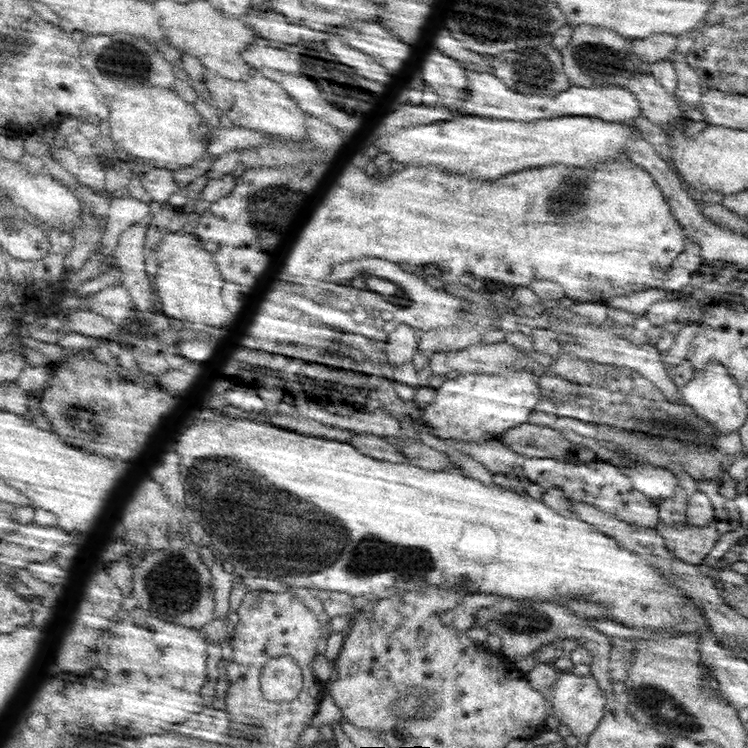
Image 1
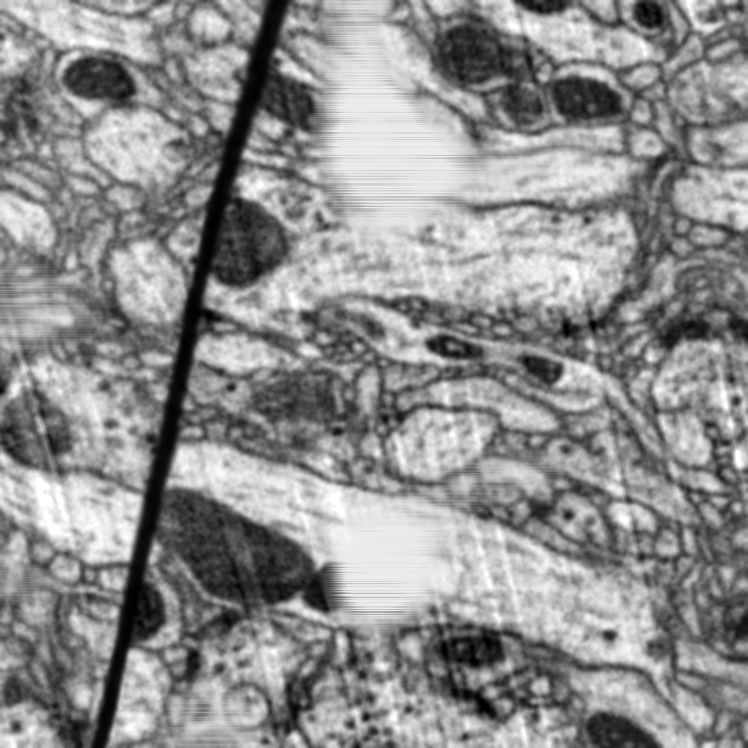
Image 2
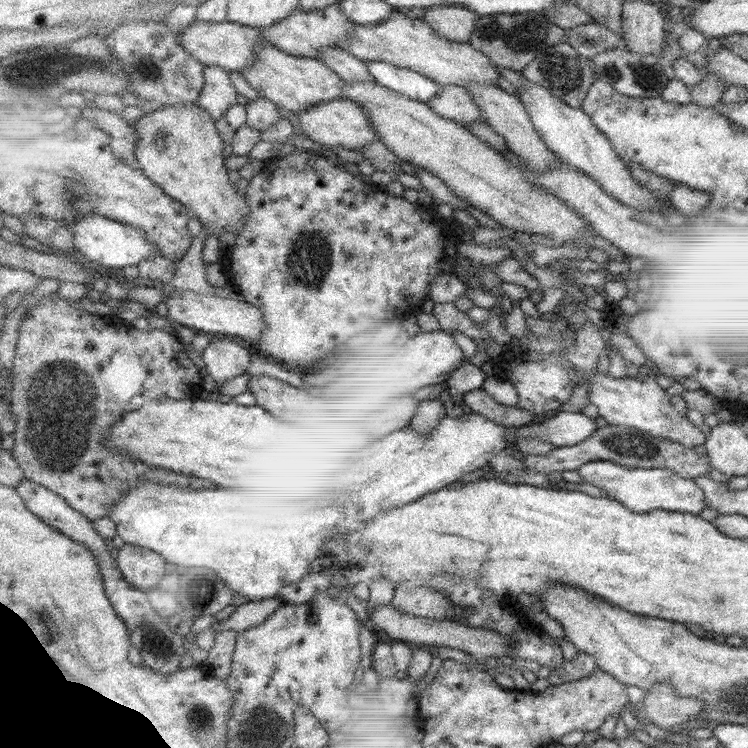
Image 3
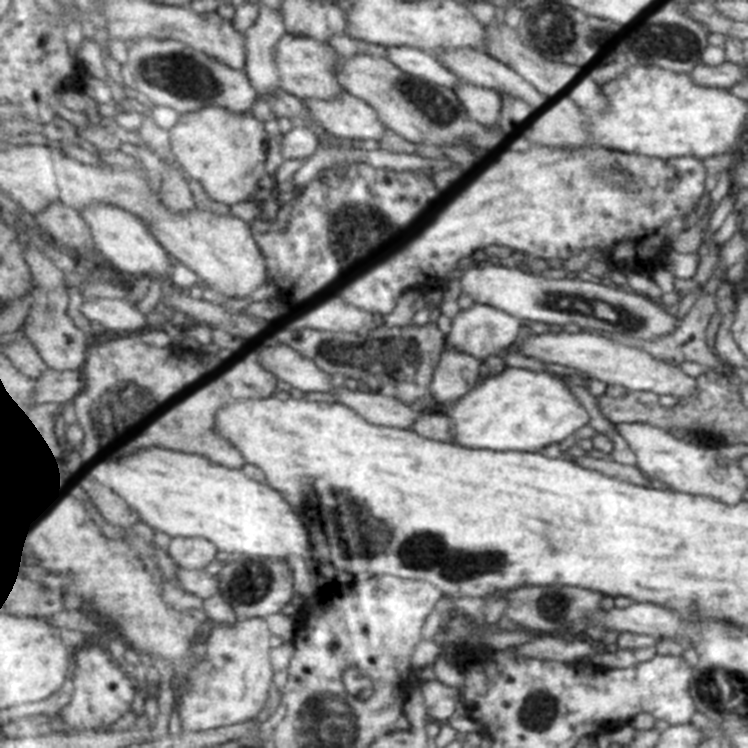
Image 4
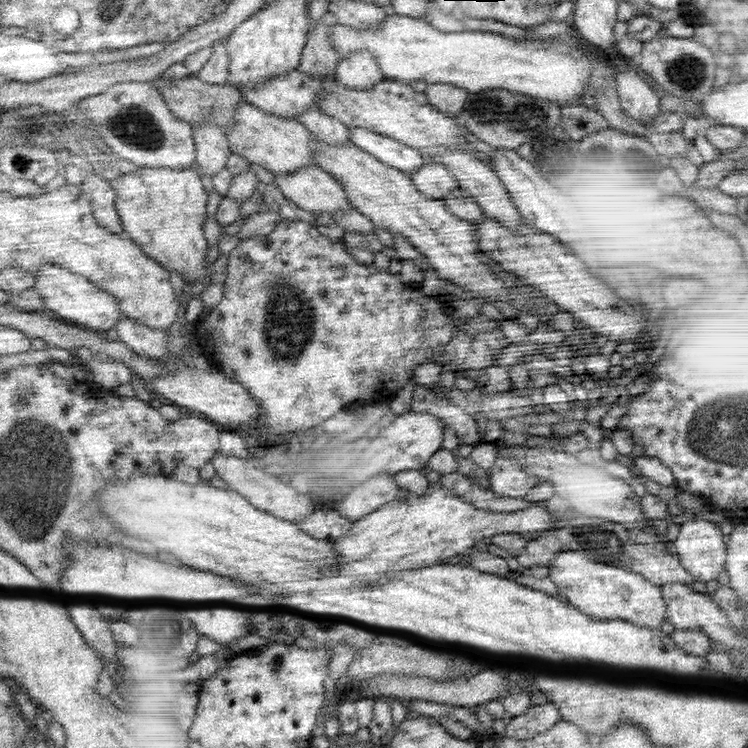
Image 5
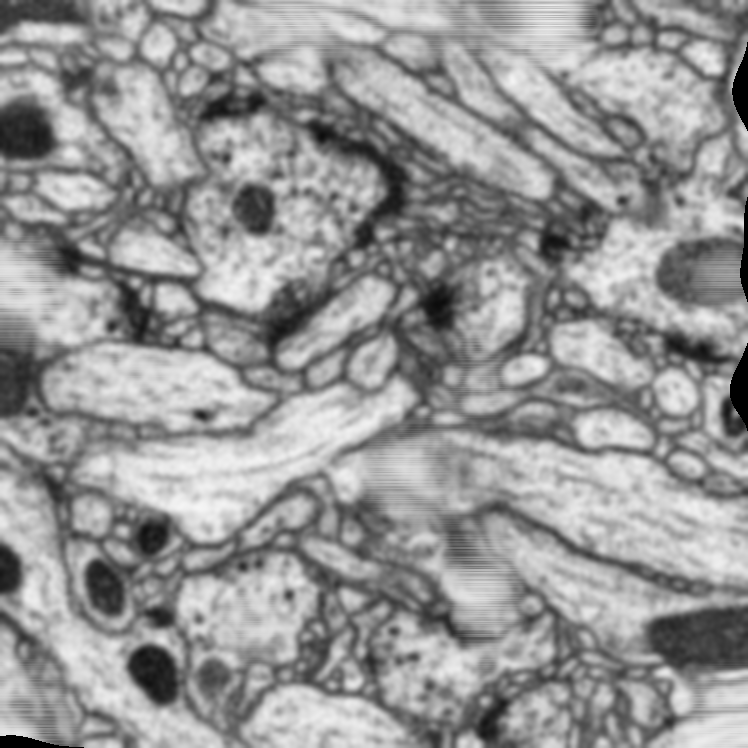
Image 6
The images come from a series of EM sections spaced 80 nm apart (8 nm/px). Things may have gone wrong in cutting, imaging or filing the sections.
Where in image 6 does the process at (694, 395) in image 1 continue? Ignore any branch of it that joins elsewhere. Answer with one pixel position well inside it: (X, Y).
(674, 395)

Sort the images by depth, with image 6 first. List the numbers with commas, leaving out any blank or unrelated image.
6, 3, 5, 4, 2, 1

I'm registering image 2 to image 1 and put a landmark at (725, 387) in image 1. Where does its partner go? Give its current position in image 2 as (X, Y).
(692, 419)

